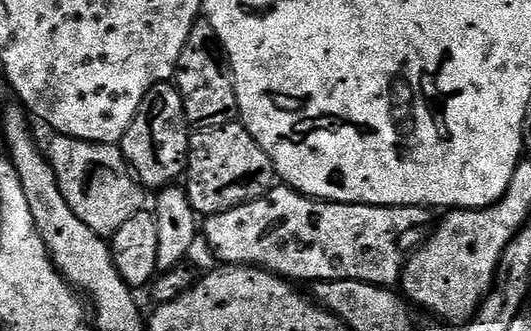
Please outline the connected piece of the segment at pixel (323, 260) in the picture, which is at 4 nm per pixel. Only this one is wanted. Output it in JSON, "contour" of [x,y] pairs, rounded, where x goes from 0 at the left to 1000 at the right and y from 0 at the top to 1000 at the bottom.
{"contour":[[[529,553],[507,574],[497,595],[435,637],[407,644],[382,668],[382,728],[411,776],[418,804],[458,801],[501,813],[546,852],[582,849],[682,849],[712,867],[750,858],[759,810],[759,764],[780,743],[797,740],[819,680],[806,628],[791,619],[655,619],[637,607],[599,607],[595,595],[573,595],[556,571]]]}

